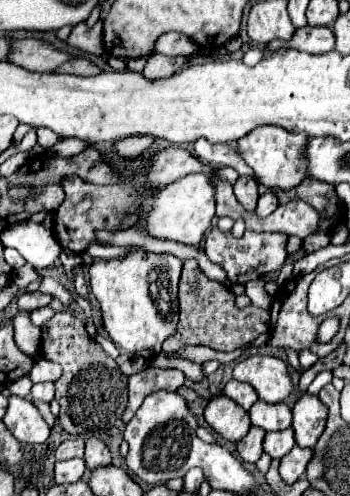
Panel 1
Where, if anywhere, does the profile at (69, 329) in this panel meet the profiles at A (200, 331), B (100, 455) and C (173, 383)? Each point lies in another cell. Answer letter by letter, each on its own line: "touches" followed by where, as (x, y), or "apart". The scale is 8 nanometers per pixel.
A: apart
B: touches (94, 436)
C: touches (127, 397)

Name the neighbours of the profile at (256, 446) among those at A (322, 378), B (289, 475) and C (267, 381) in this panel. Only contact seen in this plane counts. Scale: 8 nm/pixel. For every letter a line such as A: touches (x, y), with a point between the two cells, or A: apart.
A: apart
B: apart
C: apart

